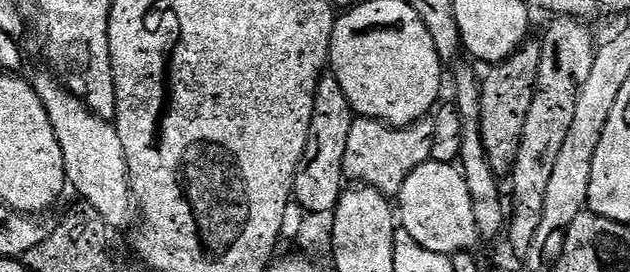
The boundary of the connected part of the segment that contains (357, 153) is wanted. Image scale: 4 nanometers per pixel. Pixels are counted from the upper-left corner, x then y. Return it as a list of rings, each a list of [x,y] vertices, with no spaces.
[[[429,117],[406,127],[390,127],[378,119],[354,118],[351,133],[347,137],[347,153],[343,153],[346,180],[360,181],[387,197],[396,197],[401,192],[403,181],[411,177],[419,165],[430,162],[431,136],[434,133],[435,125]]]

